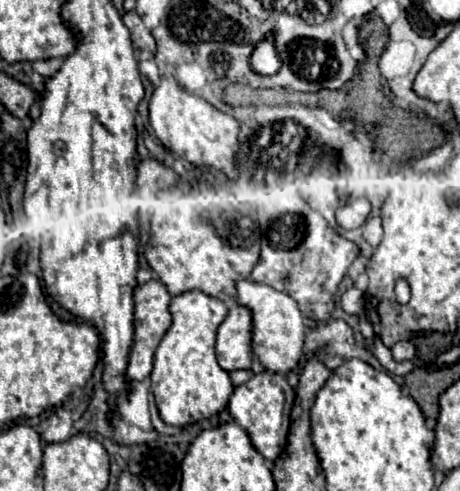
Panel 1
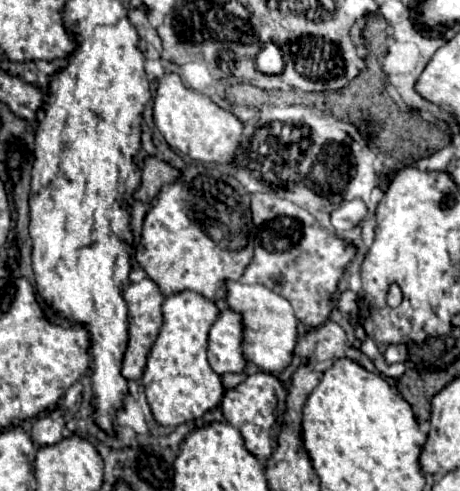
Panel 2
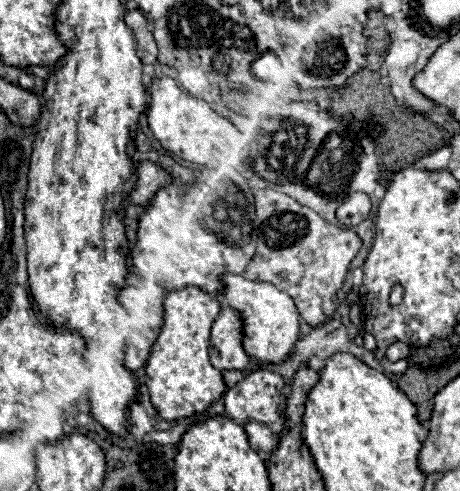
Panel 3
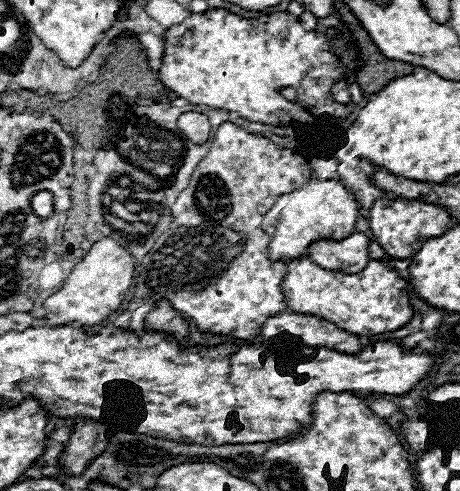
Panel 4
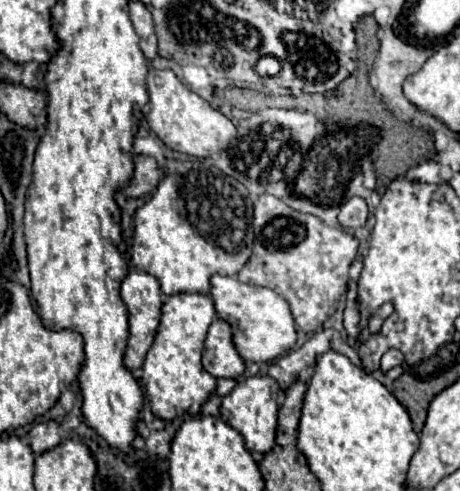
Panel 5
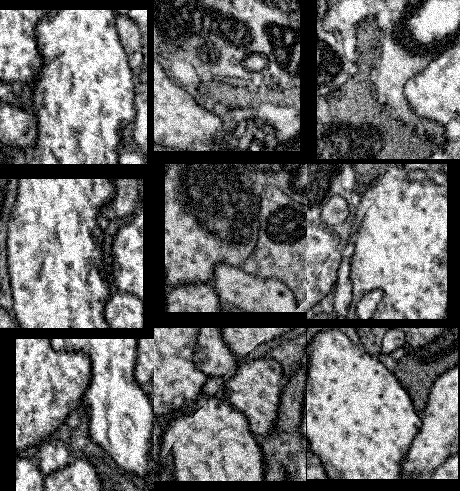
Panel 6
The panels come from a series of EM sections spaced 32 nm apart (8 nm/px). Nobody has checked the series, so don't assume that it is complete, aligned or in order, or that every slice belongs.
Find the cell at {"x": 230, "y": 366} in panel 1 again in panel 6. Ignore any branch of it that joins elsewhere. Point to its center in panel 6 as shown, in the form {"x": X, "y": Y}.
{"x": 213, "y": 356}

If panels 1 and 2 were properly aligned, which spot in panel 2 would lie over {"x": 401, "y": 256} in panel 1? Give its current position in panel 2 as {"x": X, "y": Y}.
{"x": 395, "y": 257}

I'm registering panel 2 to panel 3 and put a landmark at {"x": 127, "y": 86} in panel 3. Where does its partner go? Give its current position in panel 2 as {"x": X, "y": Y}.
{"x": 130, "y": 82}

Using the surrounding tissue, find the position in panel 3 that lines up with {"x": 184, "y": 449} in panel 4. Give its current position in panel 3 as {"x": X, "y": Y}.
{"x": 17, "y": 205}

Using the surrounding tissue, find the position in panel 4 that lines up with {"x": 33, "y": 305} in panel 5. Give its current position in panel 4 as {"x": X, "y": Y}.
{"x": 289, "y": 441}

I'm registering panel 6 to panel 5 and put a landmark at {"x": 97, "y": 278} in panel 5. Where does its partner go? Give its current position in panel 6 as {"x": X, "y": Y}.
{"x": 81, "y": 300}

